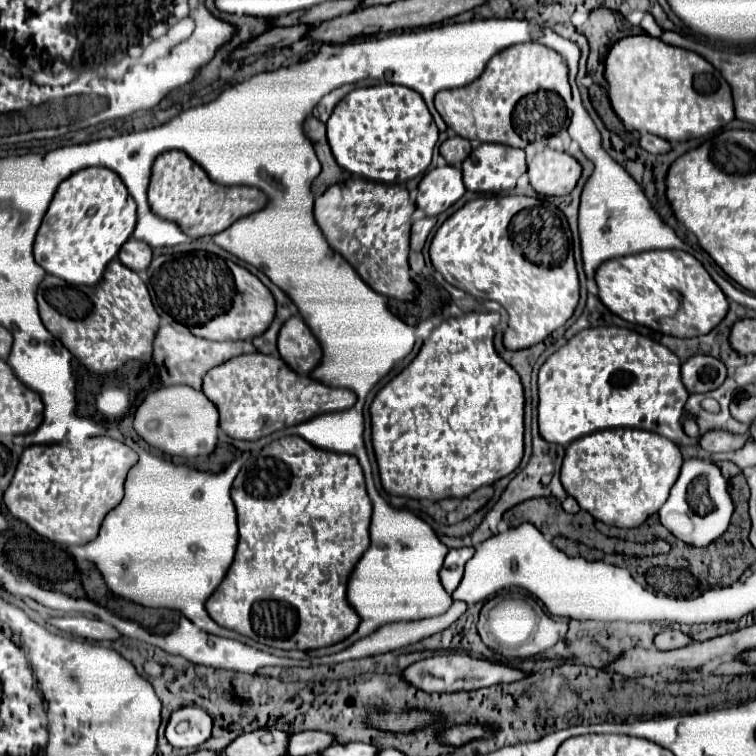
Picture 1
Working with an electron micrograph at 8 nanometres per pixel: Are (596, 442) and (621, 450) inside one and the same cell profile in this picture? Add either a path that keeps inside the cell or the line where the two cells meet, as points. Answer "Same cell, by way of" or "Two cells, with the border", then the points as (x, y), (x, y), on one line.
Same cell, by way of (607, 448)

